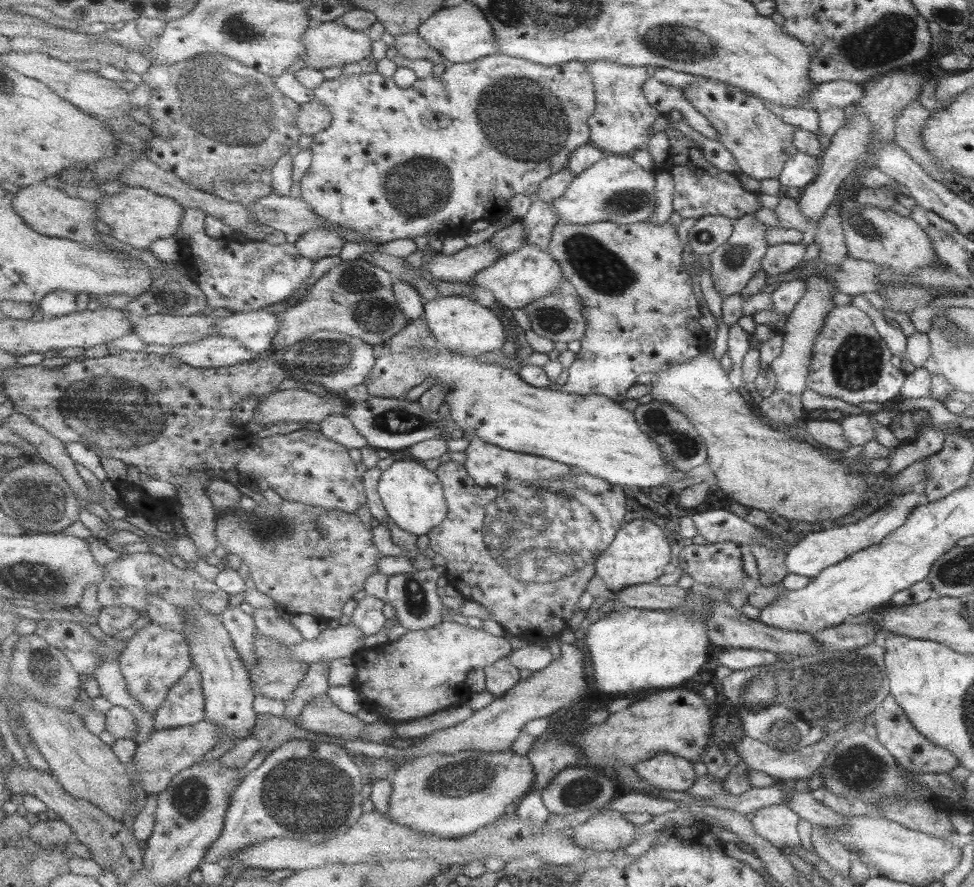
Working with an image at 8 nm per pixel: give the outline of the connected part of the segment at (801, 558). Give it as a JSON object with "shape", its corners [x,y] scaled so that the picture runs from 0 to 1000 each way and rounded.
{"shape":[[[932,555],[929,558],[920,558],[914,561],[905,575],[893,579],[887,586],[879,589],[879,591],[871,591],[870,593],[844,595],[842,600],[834,600],[821,609],[817,616],[811,616],[808,620],[805,636],[808,647],[821,647],[821,649],[830,649],[835,653],[842,647],[843,643],[860,636],[869,631],[874,625],[892,618],[895,613],[906,612],[906,609],[913,604],[914,601],[922,596],[926,591],[930,590],[930,584],[940,570],[953,566],[949,555]]]}

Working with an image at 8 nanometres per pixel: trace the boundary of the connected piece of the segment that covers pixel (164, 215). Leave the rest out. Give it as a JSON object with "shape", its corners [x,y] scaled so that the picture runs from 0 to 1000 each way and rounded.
{"shape":[[[132,210],[123,218],[113,220],[99,229],[102,246],[115,258],[115,266],[139,280],[154,281],[164,268],[181,267],[190,247],[191,233],[179,222],[158,216],[147,210]]]}

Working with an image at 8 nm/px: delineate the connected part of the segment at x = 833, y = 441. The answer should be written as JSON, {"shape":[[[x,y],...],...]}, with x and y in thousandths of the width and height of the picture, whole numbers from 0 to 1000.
{"shape":[[[828,471],[828,487],[835,492],[838,498],[845,503],[850,503],[852,507],[867,510],[874,504],[871,495],[867,492],[862,475],[855,475],[849,471]]]}

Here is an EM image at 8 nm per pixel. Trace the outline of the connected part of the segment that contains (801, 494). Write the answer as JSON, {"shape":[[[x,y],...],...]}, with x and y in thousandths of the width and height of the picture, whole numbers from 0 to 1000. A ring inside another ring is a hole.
{"shape":[[[721,398],[719,401],[703,408],[702,410],[687,410],[685,415],[681,415],[674,419],[675,425],[668,434],[668,444],[671,446],[670,451],[680,452],[682,454],[688,454],[694,460],[698,461],[699,466],[704,467],[708,470],[709,477],[713,478],[713,483],[717,486],[717,489],[724,496],[724,502],[726,505],[726,521],[729,523],[729,528],[733,533],[733,550],[739,550],[743,554],[747,561],[752,561],[756,568],[764,570],[764,573],[778,574],[786,577],[795,577],[797,581],[801,581],[807,585],[823,586],[825,589],[853,589],[855,586],[863,585],[868,583],[869,579],[875,579],[877,575],[883,572],[883,568],[887,567],[889,563],[889,541],[885,539],[884,534],[881,532],[875,532],[872,525],[867,525],[864,519],[854,519],[851,513],[846,512],[841,505],[828,499],[824,496],[814,495],[808,489],[793,484],[791,478],[780,475],[780,471],[776,471],[772,467],[772,462],[768,460],[766,451],[752,437],[752,433],[747,431],[747,424],[745,424],[745,418],[741,417],[739,413],[739,407],[733,402],[727,401],[726,398]]]}

